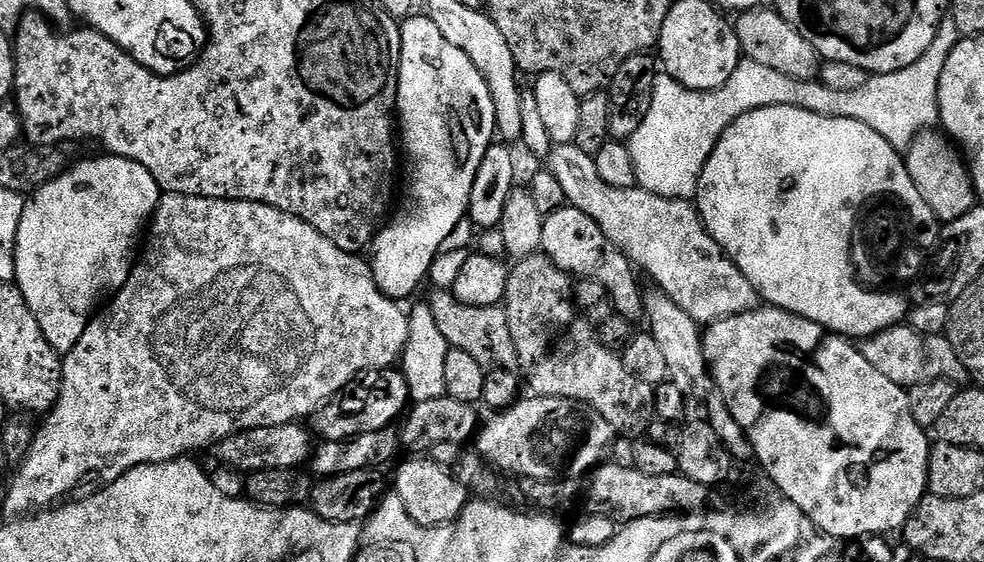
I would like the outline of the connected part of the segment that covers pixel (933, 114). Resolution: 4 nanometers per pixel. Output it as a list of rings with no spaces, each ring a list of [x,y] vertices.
[[[944,22],[936,29],[934,42],[908,68],[869,75],[866,86],[849,92],[830,90],[824,83],[818,82],[818,114],[862,122],[886,138],[890,146],[907,150],[918,133],[935,129],[939,125],[938,82],[942,78],[946,58],[957,39],[953,25]]]

